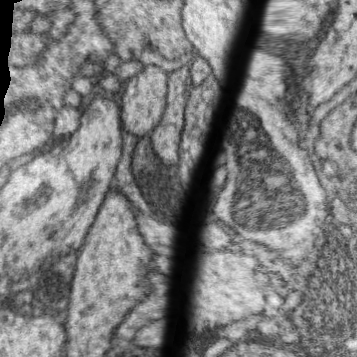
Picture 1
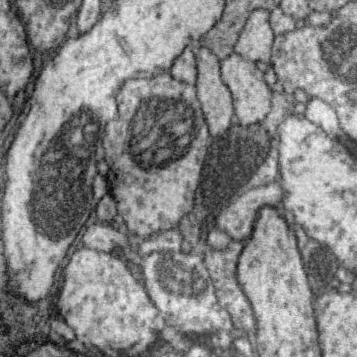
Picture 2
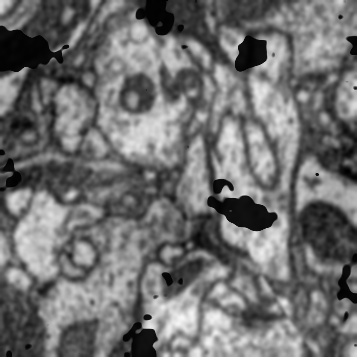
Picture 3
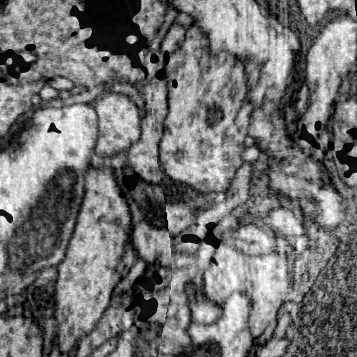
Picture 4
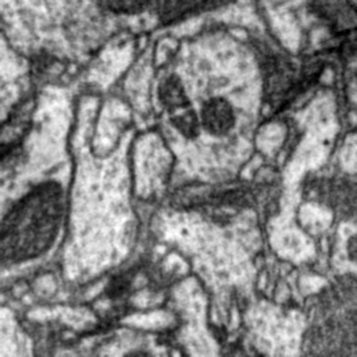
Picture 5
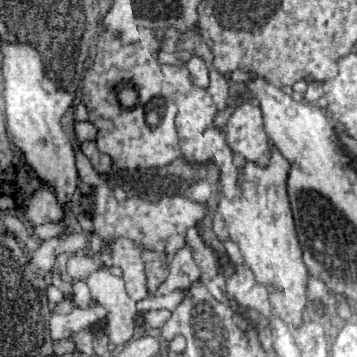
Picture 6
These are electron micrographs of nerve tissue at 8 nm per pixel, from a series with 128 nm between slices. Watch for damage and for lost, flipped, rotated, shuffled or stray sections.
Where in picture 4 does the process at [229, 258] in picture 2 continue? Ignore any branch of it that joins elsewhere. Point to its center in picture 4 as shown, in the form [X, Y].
[119, 317]

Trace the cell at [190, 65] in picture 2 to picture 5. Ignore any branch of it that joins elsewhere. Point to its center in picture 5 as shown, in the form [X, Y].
[166, 48]

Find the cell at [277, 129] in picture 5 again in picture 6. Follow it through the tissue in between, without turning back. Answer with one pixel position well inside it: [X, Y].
[85, 131]

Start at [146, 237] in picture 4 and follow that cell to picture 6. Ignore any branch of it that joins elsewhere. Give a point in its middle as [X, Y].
[159, 228]

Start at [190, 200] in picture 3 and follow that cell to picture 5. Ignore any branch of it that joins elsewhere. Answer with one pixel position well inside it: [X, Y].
[152, 159]

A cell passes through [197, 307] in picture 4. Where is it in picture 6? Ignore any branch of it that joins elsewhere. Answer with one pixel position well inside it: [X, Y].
[183, 271]

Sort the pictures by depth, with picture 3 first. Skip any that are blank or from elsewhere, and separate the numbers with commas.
3, 5, 6, 4, 1, 2

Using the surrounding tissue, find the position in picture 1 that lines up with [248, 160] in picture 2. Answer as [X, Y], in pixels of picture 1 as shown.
[134, 170]

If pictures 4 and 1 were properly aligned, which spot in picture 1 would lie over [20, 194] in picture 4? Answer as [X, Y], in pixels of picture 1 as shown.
[54, 190]

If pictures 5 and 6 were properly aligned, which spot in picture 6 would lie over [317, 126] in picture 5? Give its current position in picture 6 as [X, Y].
[34, 113]

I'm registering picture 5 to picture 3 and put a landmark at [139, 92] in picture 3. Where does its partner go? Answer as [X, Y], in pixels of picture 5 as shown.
[211, 111]

